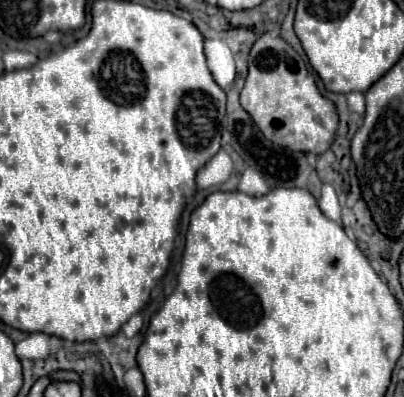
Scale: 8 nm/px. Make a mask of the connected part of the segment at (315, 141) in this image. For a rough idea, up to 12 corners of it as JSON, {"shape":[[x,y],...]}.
{"shape":[[282,37],[252,45],[240,105],[268,141],[322,155],[336,105]]}

